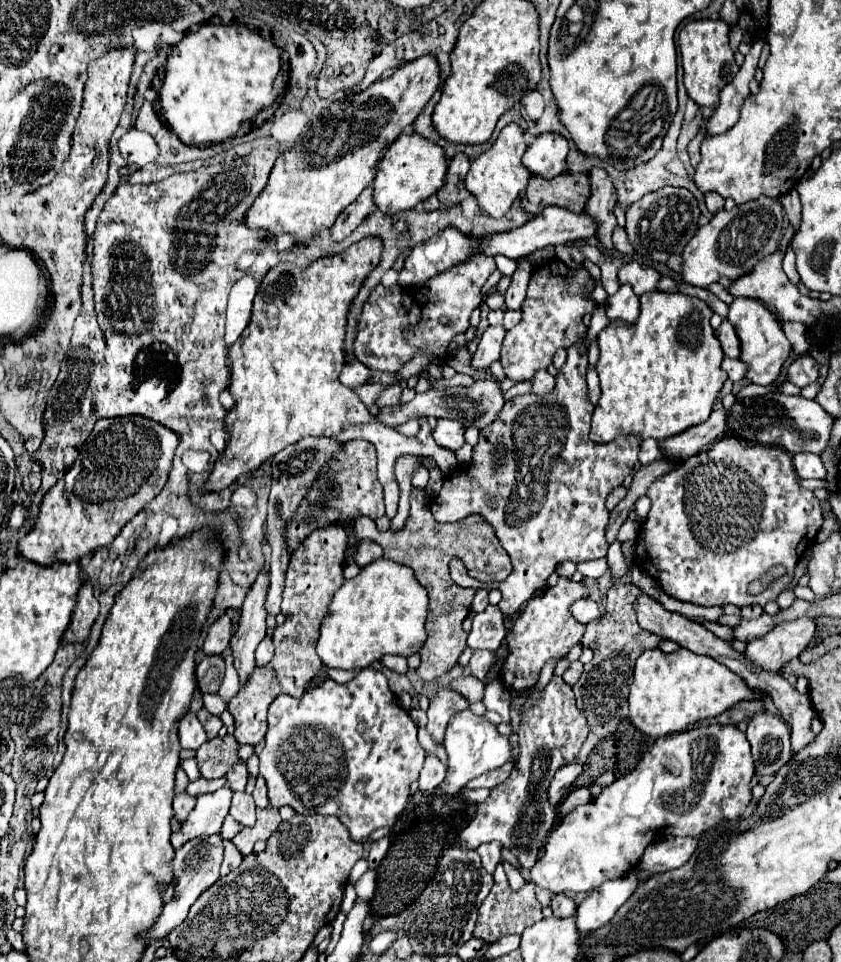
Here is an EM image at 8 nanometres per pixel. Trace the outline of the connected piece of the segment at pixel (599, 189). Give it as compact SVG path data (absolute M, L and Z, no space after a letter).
M592 169L590 171L590 187L592 195L586 203L586 213L596 223L596 237L604 249L612 249L612 231L616 229L616 217L612 213L616 205L616 189L612 185L612 179L604 169Z

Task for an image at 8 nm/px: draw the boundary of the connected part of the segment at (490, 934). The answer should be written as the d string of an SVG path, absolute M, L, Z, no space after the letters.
M498 865L498 869L494 871L494 887L490 891L490 895L484 899L484 903L478 909L478 919L476 919L476 927L474 927L474 937L486 941L486 943L494 943L498 937L508 934L522 934L523 930L532 926L536 921L543 918L540 911L540 903L534 895L534 885L526 883L522 889L512 891L506 879L506 873L502 869L502 865Z

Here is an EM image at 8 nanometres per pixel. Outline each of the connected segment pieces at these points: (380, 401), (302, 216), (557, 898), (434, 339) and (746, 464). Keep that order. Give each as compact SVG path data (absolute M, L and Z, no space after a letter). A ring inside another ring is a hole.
M390 385L390 387L386 387L386 389L380 393L380 397L376 399L376 407L378 407L378 409L394 407L394 405L398 403L398 399L400 399L400 393L402 393L400 385Z
M424 55L368 89L334 101L328 113L322 115L320 125L312 125L292 149L278 155L268 185L244 213L244 223L250 229L266 231L270 239L288 233L296 245L308 245L314 235L330 229L344 207L356 201L364 187L372 185L382 151L414 123L438 89L438 81L436 59Z
M564 893L552 895L550 907L552 907L552 911L554 911L556 917L570 917L570 915L576 913L576 903L568 895L564 895Z
M474 255L470 261L464 265L456 265L450 271L438 273L436 277L428 279L421 287L403 287L394 284L388 289L376 289L364 303L360 323L358 323L358 339L354 341L354 355L358 361L362 361L366 367L376 369L376 371L388 371L394 373L398 371L404 363L408 363L416 353L430 353L439 359L446 358L448 347L454 339L454 335L464 333L470 327L470 313L478 303L482 303L482 287L488 281L488 277L496 271L494 257L486 255ZM446 315L452 319L452 325L442 325L440 317Z
M728 435L716 441L710 449L704 449L680 463L676 469L672 469L672 473L658 477L646 495L652 501L652 509L636 539L636 565L656 579L656 583L670 597L702 607L722 607L726 603L746 607L752 603L766 605L768 601L776 601L782 589L794 579L796 563L812 545L818 529L822 527L818 499L812 491L798 485L790 453L778 447L748 445ZM774 565L784 565L786 577L774 581L766 593L756 597L748 595L748 583L762 577Z

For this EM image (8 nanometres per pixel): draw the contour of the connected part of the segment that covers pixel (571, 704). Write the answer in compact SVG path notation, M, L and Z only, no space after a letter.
M554 675L540 693L540 699L522 715L518 727L520 753L514 763L514 771L504 783L490 791L486 801L478 803L476 817L460 831L458 843L466 849L474 849L482 843L500 841L526 869L532 869L532 865L540 859L540 851L558 817L554 807L548 803L548 785L552 775L578 755L586 735L588 723L576 707L572 687L566 685L562 677Z

